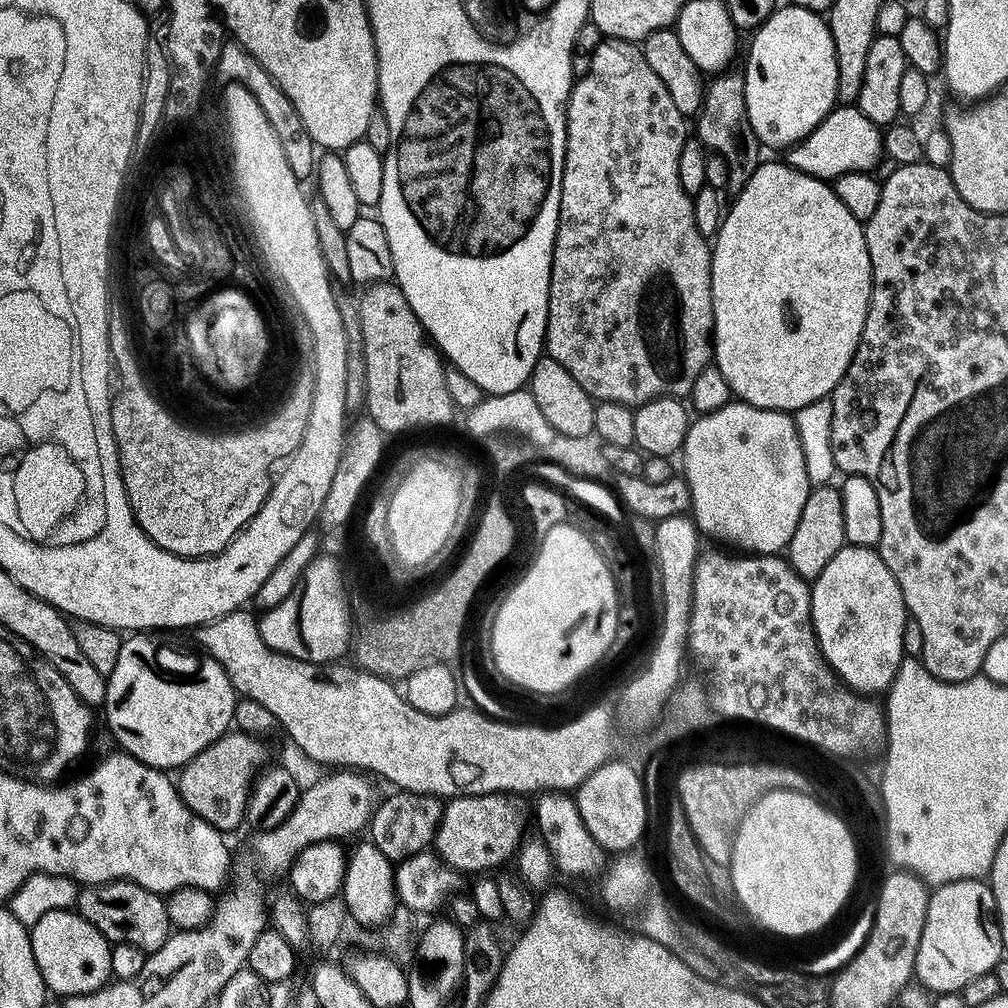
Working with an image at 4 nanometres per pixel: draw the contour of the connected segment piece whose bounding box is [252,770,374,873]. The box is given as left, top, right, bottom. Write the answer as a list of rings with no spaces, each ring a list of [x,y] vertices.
[[[332,770],[329,776],[316,780],[305,787],[294,810],[276,828],[261,831],[252,844],[252,852],[260,856],[260,864],[268,872],[287,873],[293,860],[306,846],[323,840],[343,841],[343,836],[352,836],[369,827],[374,811],[372,800],[373,781],[356,770]]]

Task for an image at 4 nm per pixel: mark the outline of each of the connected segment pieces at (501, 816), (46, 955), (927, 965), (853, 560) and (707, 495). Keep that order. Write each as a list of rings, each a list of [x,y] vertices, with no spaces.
[[[491,792],[485,796],[454,796],[444,804],[440,825],[436,828],[434,851],[455,871],[463,874],[496,868],[513,859],[525,839],[524,812],[519,799]]]
[[[66,908],[50,910],[50,914],[42,914],[42,918],[38,918],[38,922],[34,922],[30,926],[30,935],[34,962],[38,962],[38,970],[44,979],[44,987],[49,993],[55,994],[57,997],[77,996],[87,992],[96,992],[109,983],[112,976],[110,941],[94,926],[90,926],[90,922],[86,922],[86,918],[82,918],[79,912]]]
[[[983,879],[955,880],[941,884],[929,895],[926,910],[926,926],[922,926],[922,938],[918,942],[915,979],[929,993],[959,992],[978,974],[993,971],[1005,951],[1006,945],[1000,937],[1000,921],[996,915],[996,899],[992,897],[991,887]]]
[[[846,544],[813,581],[811,590],[817,644],[841,683],[860,695],[887,691],[906,656],[902,634],[908,611],[901,587],[882,562],[879,551]]]
[[[729,402],[718,410],[697,415],[689,423],[682,449],[683,456],[684,469],[682,469],[682,475],[688,481],[690,498],[692,499],[690,516],[697,529],[705,537],[708,535],[713,536],[716,540],[725,540],[726,543],[733,544],[736,547],[733,549],[743,550],[748,554],[780,554],[787,549],[790,538],[794,534],[794,526],[798,526],[798,518],[802,518],[802,506],[806,506],[806,498],[810,491],[808,475],[806,474],[806,460],[802,454],[802,444],[798,438],[795,419],[789,413],[776,412],[772,408],[756,408],[753,404],[743,402]]]

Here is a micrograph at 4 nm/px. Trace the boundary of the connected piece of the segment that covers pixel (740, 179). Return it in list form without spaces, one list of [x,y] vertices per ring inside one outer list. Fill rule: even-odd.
[[[740,70],[731,72],[713,75],[707,81],[704,90],[704,107],[700,109],[694,120],[694,136],[709,153],[718,154],[728,163],[727,191],[735,194],[744,189],[754,170],[758,170],[762,162],[760,156],[762,145],[748,121],[744,73]]]

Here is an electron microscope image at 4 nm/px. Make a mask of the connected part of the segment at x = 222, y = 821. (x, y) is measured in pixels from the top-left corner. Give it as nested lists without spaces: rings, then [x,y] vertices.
[[[239,730],[224,733],[179,769],[176,785],[184,805],[221,832],[231,833],[247,817],[248,794],[267,756],[268,750],[259,737]]]

